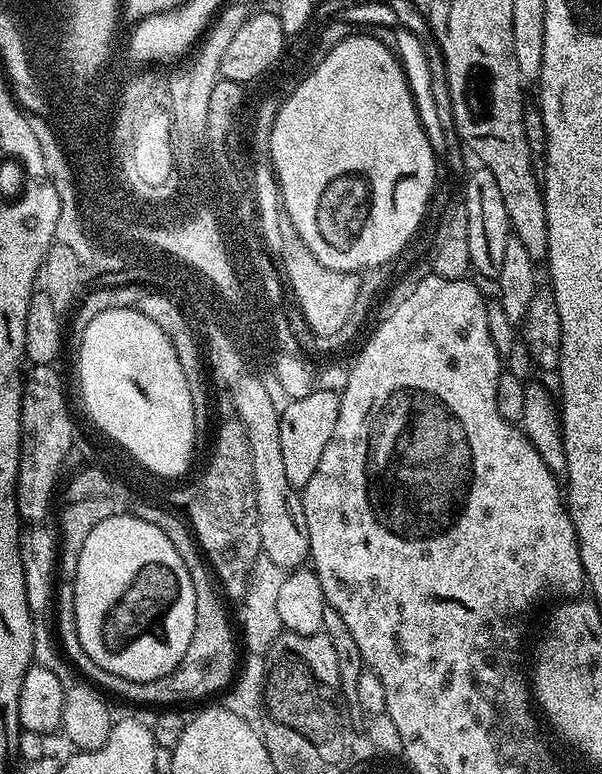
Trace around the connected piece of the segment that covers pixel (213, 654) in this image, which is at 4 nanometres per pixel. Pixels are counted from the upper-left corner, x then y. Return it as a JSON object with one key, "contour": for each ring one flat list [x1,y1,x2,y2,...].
{"contour":[[206,564,184,565,190,574,190,582,194,582,196,595,194,638,190,638,190,647,187,648,186,654,182,654,182,662,178,662,172,677,167,679,166,685,168,684,170,691,177,692,180,696,212,696,215,692,223,693,233,683,234,673,238,668,238,663,236,664,238,636,234,631,229,609,228,612,224,609,225,601,221,593,217,589,217,593,212,589,214,580]]}

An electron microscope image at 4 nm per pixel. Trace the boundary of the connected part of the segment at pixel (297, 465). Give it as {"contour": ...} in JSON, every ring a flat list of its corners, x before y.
{"contour":[[317,387,310,394,297,400,289,399,288,405,280,412,280,437,282,438,282,463,286,469,286,478,290,486,303,490,306,482,318,470,318,462,322,459,322,450,330,442,334,434,334,425,338,422,340,409,340,393]]}

